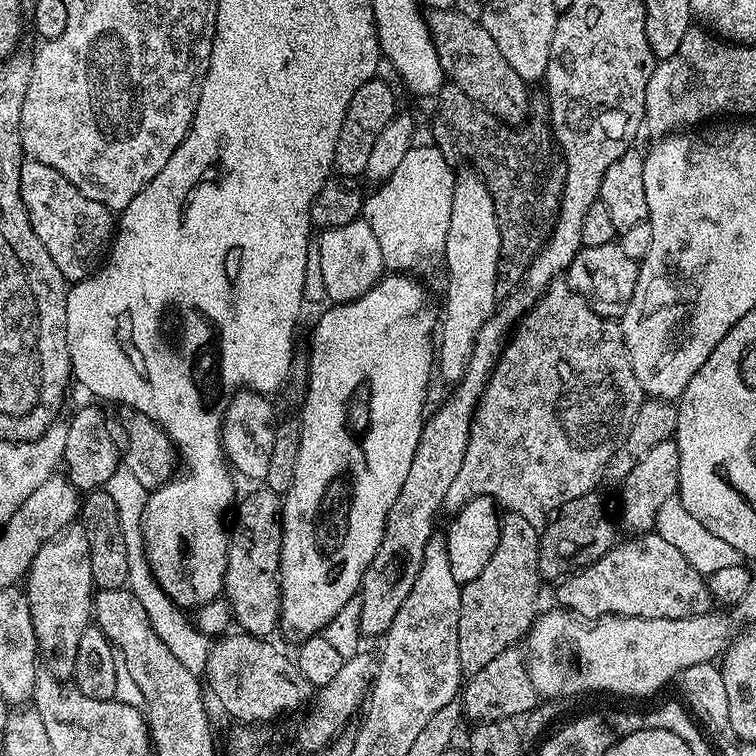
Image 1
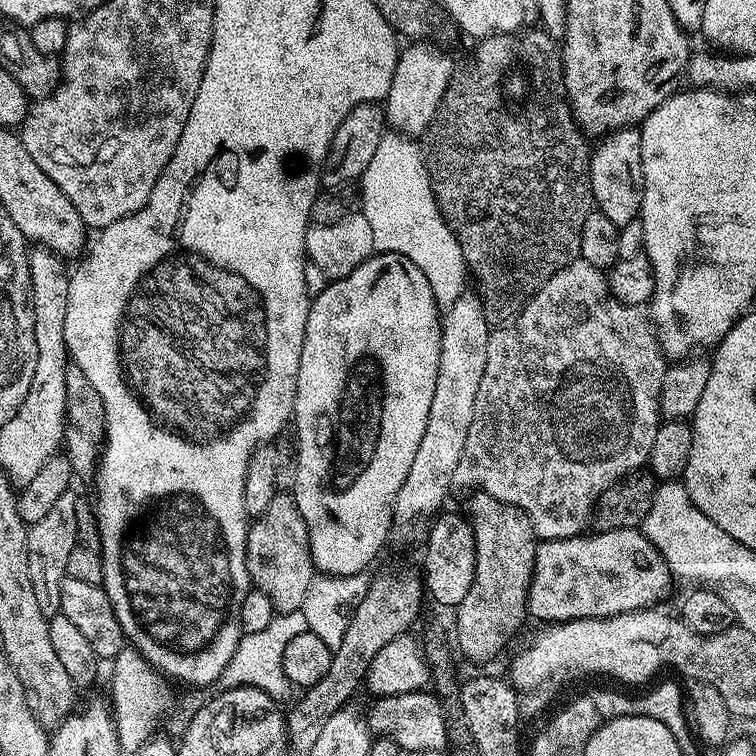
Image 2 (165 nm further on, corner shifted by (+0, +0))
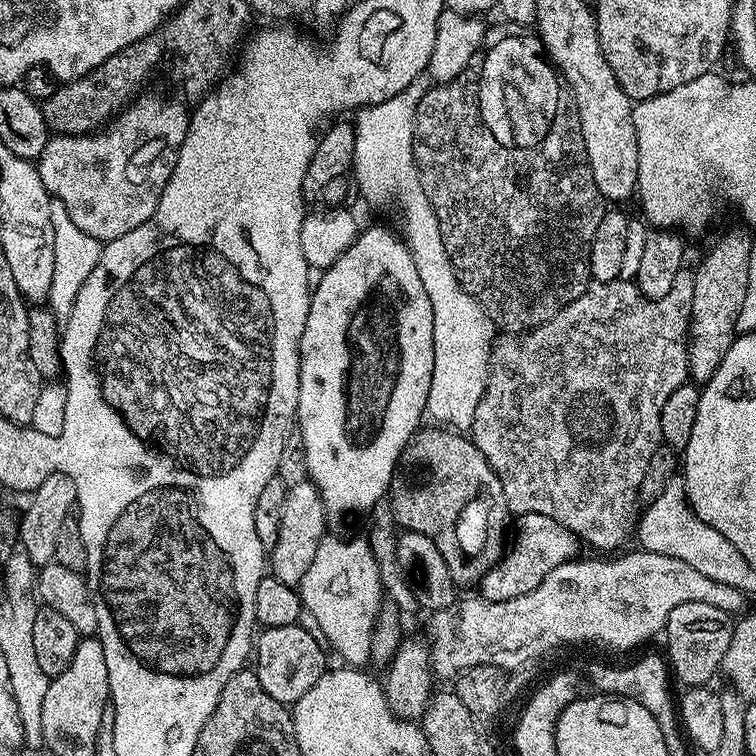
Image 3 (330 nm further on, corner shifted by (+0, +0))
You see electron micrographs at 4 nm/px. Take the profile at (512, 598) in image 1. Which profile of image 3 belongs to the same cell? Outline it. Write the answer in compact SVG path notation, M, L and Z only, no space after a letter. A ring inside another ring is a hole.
M432 426L436 428L421 427L408 440L408 444L402 450L400 460L396 464L396 473L392 475L392 486L390 489L390 500L392 496L392 516L401 525L401 529L417 532L418 534L426 534L432 537L432 541L438 546L438 550L442 554L442 558L446 558L446 566L452 575L452 583L457 586L463 584L479 585L480 579L483 578L489 568L500 559L506 548L506 536L504 540L504 527L509 527L510 513L508 511L508 503L504 497L502 490L502 482L498 478L498 474L494 474L494 470L490 466L490 462L486 462L486 458L482 454L482 450L478 450L478 446L467 435L461 434L456 430L449 430L444 426Z

